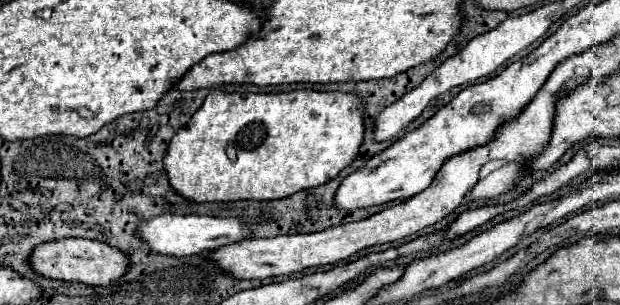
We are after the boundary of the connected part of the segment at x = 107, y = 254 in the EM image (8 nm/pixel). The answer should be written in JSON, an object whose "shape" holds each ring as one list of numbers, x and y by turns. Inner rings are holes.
{"shape":[[54,239,40,243,32,249,28,257,30,267,48,279,58,279,58,281,78,281,86,285,110,285,128,269,126,255,122,255,116,247,110,247,106,243,94,241,94,239]]}

